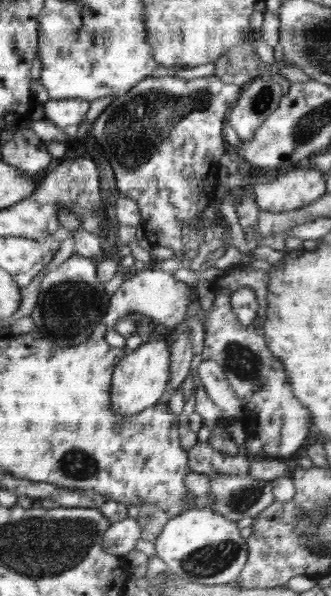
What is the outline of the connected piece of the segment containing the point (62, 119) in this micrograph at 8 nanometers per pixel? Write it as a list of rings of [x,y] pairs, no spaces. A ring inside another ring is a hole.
[[[83,99],[50,100],[43,104],[44,118],[64,129],[66,126],[72,126],[72,124],[80,125],[89,111],[89,107],[90,101]]]

